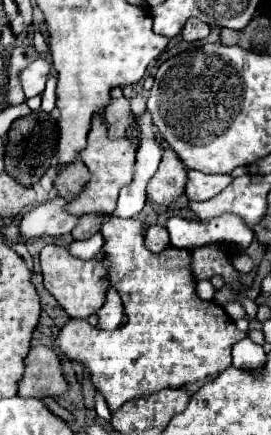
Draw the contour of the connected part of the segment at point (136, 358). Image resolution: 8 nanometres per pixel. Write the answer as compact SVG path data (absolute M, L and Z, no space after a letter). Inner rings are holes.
M107 218L101 226L105 236L103 260L81 260L71 256L65 248L45 246L41 250L41 270L45 288L55 296L55 300L65 308L69 321L59 330L57 346L67 358L73 358L91 368L91 378L95 388L99 388L109 404L109 410L117 410L121 404L135 396L147 396L163 388L181 388L185 384L207 378L209 374L219 374L231 366L231 348L235 342L245 338L245 332L237 330L235 322L225 314L215 302L205 302L197 296L197 280L191 272L191 250L187 248L165 248L161 254L153 254L145 248L144 228L133 218ZM113 288L123 300L127 320L113 332L105 332L92 326L87 320L105 304L107 290Z

